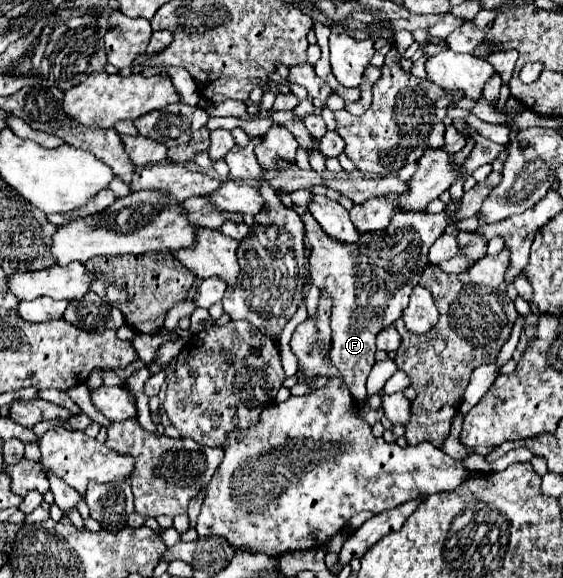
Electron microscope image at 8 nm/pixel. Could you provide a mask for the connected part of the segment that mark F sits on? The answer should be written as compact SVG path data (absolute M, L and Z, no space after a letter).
M307 211L301 215L301 221L305 225L305 237L313 245L309 265L311 265L311 283L325 291L329 299L333 301L331 307L331 331L333 331L333 343L331 343L331 363L339 369L343 375L345 385L349 387L351 395L357 403L363 403L367 399L365 381L367 375L375 363L375 337L383 327L389 327L401 317L401 311L409 303L411 289L419 283L421 271L427 265L427 251L435 243L435 239L443 233L443 229L451 223L447 219L447 213L429 215L429 213L397 213L393 215L387 229L363 233L357 243L337 243L337 239L329 239L321 231L321 225L313 219L313 215Z

